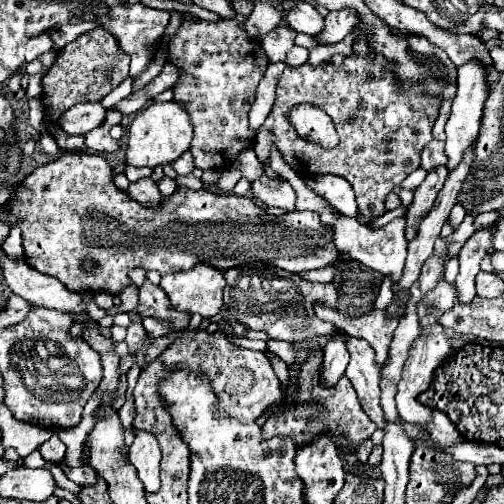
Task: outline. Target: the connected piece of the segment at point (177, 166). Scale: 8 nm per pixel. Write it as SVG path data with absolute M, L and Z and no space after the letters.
M187 151L185 155L181 155L179 159L175 159L173 163L171 163L171 167L179 173L179 175L185 175L185 173L191 173L193 171L193 167L195 167L195 163L193 163L193 155L191 155L191 151Z

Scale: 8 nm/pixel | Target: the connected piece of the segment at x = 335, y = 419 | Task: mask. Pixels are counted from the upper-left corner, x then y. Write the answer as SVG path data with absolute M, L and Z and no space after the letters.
M315 351L309 357L309 361L301 365L301 373L299 373L301 389L299 389L299 395L297 395L295 403L291 405L291 409L289 407L281 409L281 413L267 419L267 423L263 425L263 431L265 431L263 437L265 439L273 437L273 435L291 437L291 439L295 439L295 445L303 445L303 443L309 443L311 439L315 439L315 435L321 435L323 431L329 431L335 437L337 449L341 449L345 453L345 459L349 463L357 463L357 457L353 457L347 451L347 441L361 443L363 439L371 437L377 427L375 427L375 423L371 423L371 419L361 409L357 393L355 393L355 389L353 389L353 385L347 377L339 379L339 383L331 389L323 389L323 387L319 387L319 383L315 383L315 379L319 377L321 361L323 361L321 353Z

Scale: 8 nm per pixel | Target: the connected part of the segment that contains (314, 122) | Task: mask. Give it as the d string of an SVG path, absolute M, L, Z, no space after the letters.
M311 103L293 107L291 123L297 133L303 135L303 139L311 139L323 147L335 147L335 143L339 141L331 117Z

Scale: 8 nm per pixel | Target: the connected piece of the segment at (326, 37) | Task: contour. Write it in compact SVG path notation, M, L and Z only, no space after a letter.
M329 11L325 17L325 27L319 35L315 35L315 39L321 45L339 43L351 33L351 27L355 27L355 15L351 15L351 11Z

